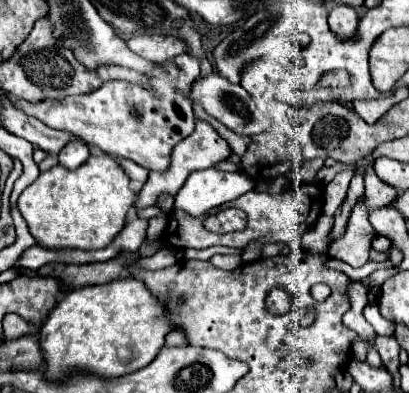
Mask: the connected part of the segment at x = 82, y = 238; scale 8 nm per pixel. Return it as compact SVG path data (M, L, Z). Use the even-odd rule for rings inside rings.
M67 143L57 157L59 165L39 173L21 193L19 211L39 245L47 249L103 249L111 245L123 229L125 217L135 201L135 191L129 187L129 175L115 157L103 153L89 155L91 151L85 143Z

